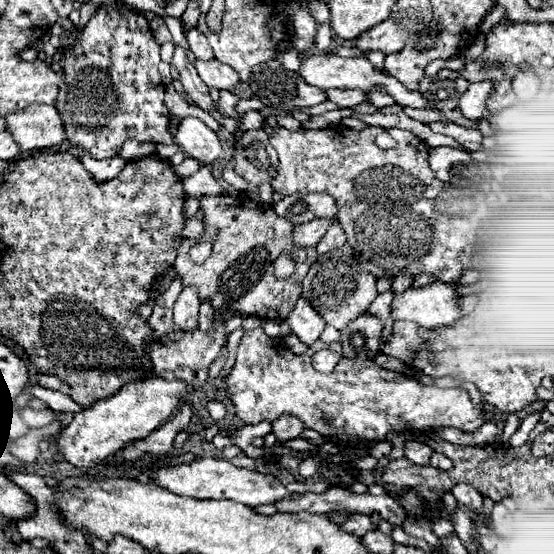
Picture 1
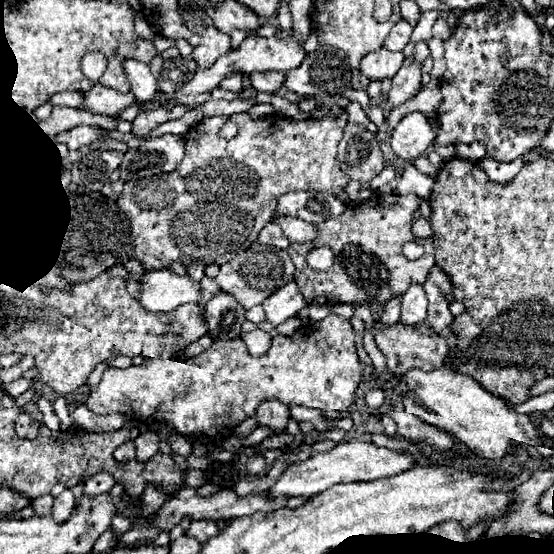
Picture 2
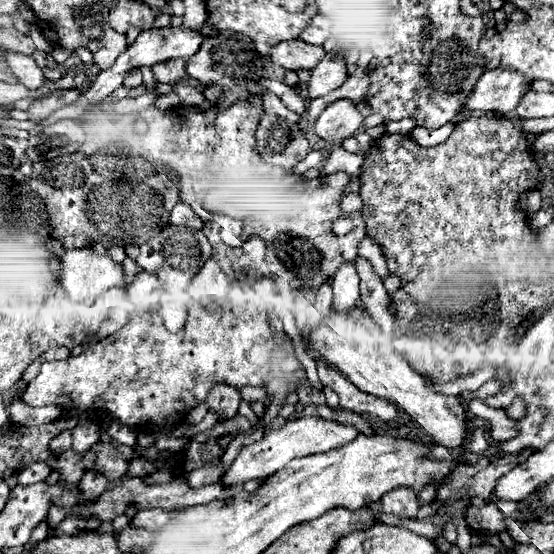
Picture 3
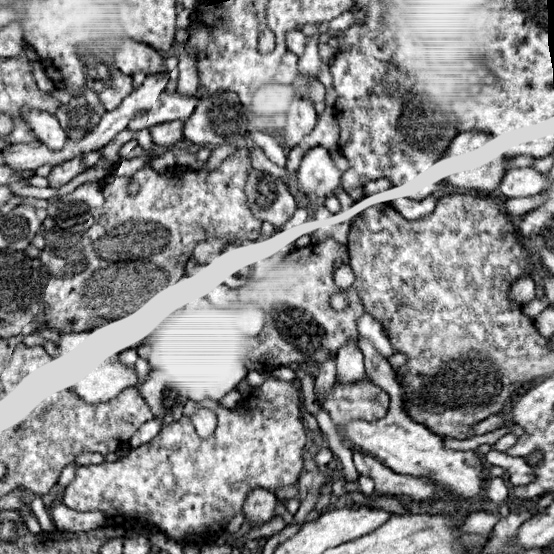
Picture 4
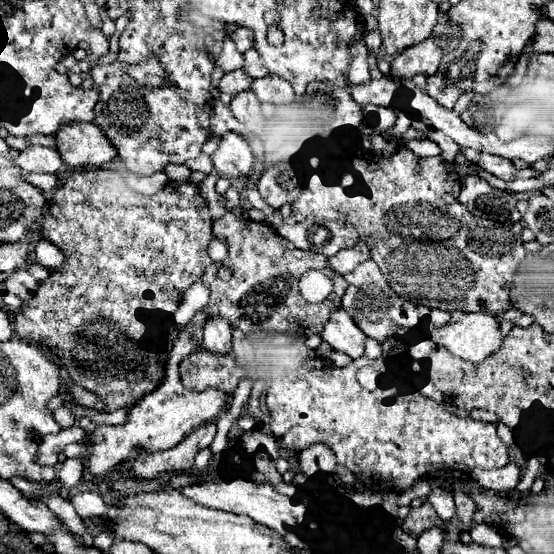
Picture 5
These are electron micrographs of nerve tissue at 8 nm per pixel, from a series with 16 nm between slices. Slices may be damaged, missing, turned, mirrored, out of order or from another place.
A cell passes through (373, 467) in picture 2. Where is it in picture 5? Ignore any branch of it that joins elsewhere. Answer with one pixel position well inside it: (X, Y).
(261, 502)

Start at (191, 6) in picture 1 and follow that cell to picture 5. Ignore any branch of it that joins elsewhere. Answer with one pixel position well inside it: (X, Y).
(244, 37)

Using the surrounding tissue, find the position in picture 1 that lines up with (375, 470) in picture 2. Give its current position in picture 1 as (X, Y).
(193, 488)

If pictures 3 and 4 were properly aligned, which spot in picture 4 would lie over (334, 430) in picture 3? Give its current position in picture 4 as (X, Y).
(367, 516)

